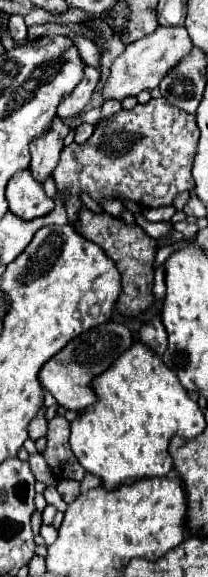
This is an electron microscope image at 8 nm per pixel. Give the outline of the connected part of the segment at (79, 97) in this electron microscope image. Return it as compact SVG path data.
M86 66L84 78L82 78L82 82L78 84L78 88L74 88L74 92L72 92L70 96L66 96L66 100L62 100L62 104L58 106L58 116L60 116L62 120L80 116L80 114L84 112L84 108L88 106L90 96L92 96L92 92L94 92L98 80L100 80L100 72L94 70L94 68L90 68L90 66Z

